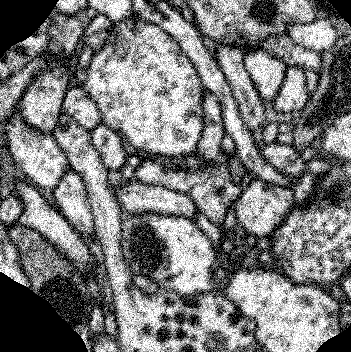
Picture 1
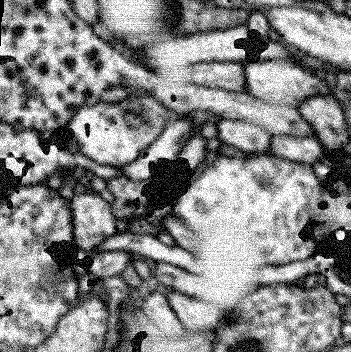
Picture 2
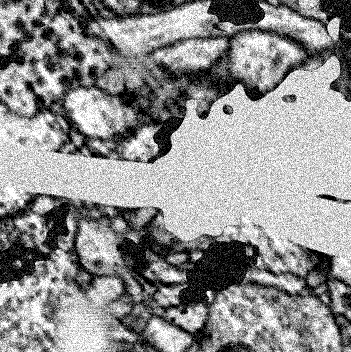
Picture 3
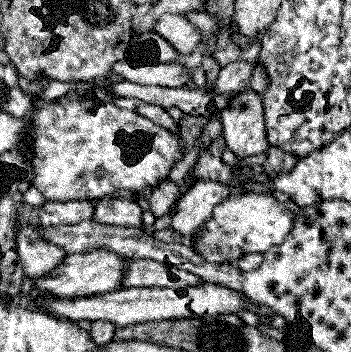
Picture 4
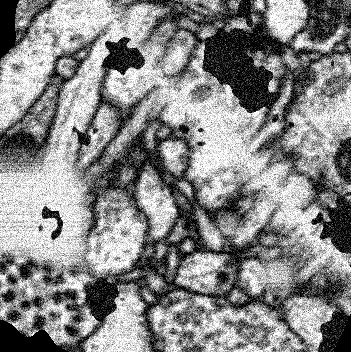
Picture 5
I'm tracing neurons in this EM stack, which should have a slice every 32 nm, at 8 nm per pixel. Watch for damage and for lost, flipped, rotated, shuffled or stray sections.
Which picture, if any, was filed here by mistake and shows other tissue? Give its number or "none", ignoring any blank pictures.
none

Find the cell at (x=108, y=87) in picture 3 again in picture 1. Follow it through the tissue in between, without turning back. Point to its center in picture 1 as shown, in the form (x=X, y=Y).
(x=146, y=284)

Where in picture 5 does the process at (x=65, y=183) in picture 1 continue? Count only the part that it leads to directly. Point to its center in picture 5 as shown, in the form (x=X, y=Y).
(x=106, y=124)

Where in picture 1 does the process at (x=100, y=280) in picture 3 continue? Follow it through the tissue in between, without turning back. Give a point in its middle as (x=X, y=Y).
(x=286, y=159)

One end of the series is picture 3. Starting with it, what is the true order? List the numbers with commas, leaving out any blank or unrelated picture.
3, 5, 4, 2, 1

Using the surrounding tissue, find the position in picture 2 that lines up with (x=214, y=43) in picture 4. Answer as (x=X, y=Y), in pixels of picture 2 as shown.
(x=128, y=295)

